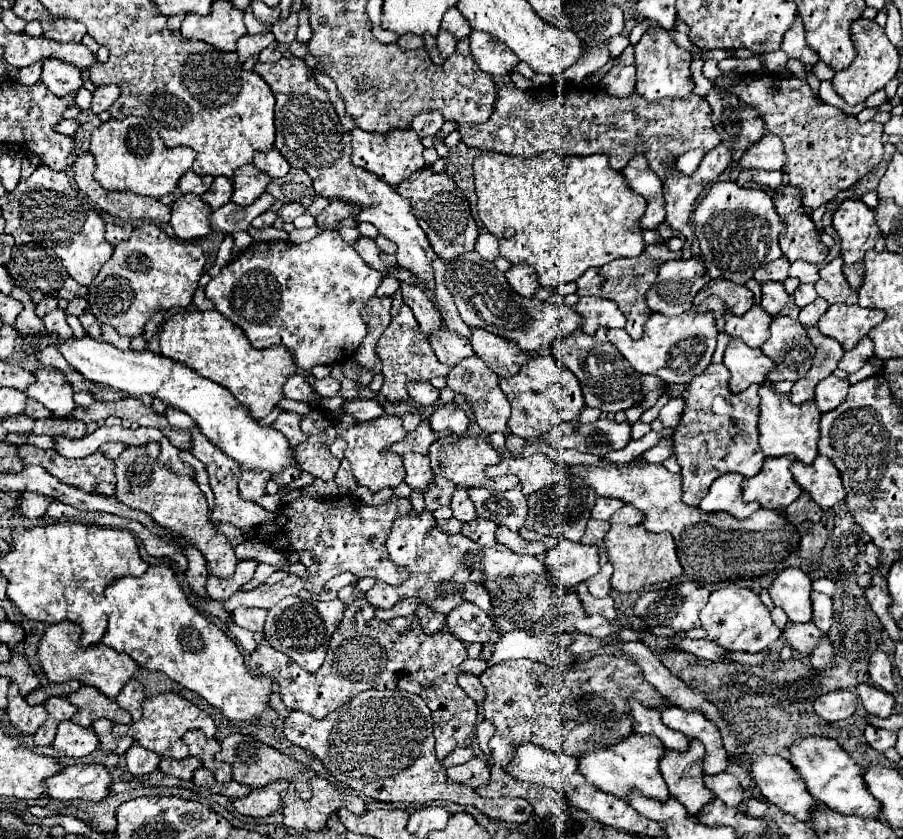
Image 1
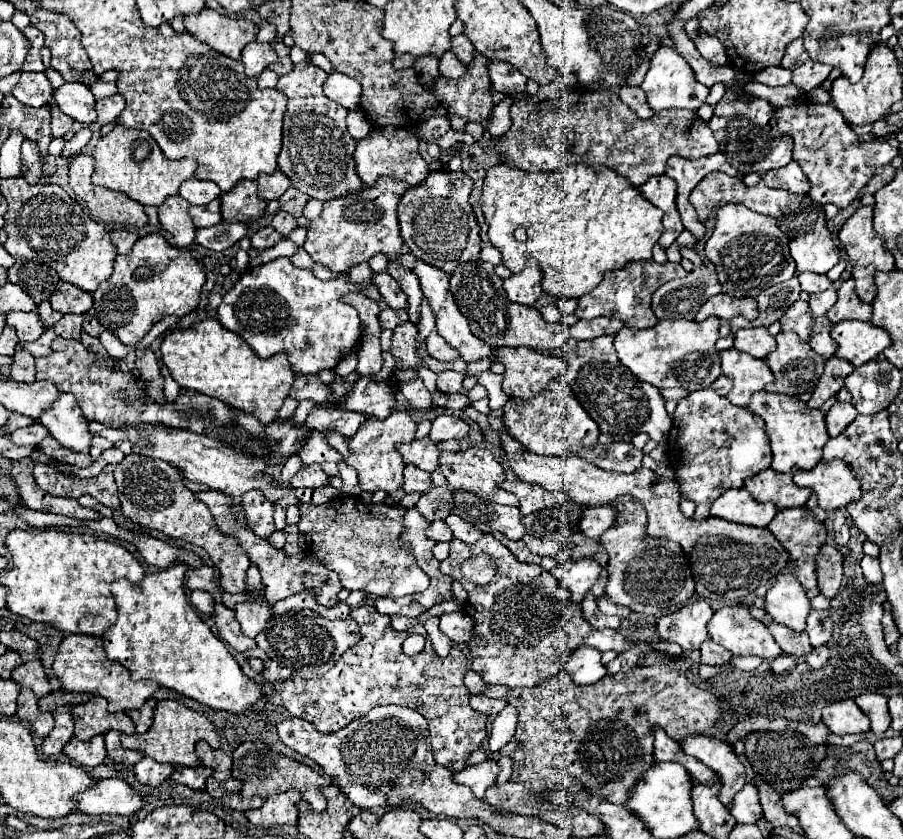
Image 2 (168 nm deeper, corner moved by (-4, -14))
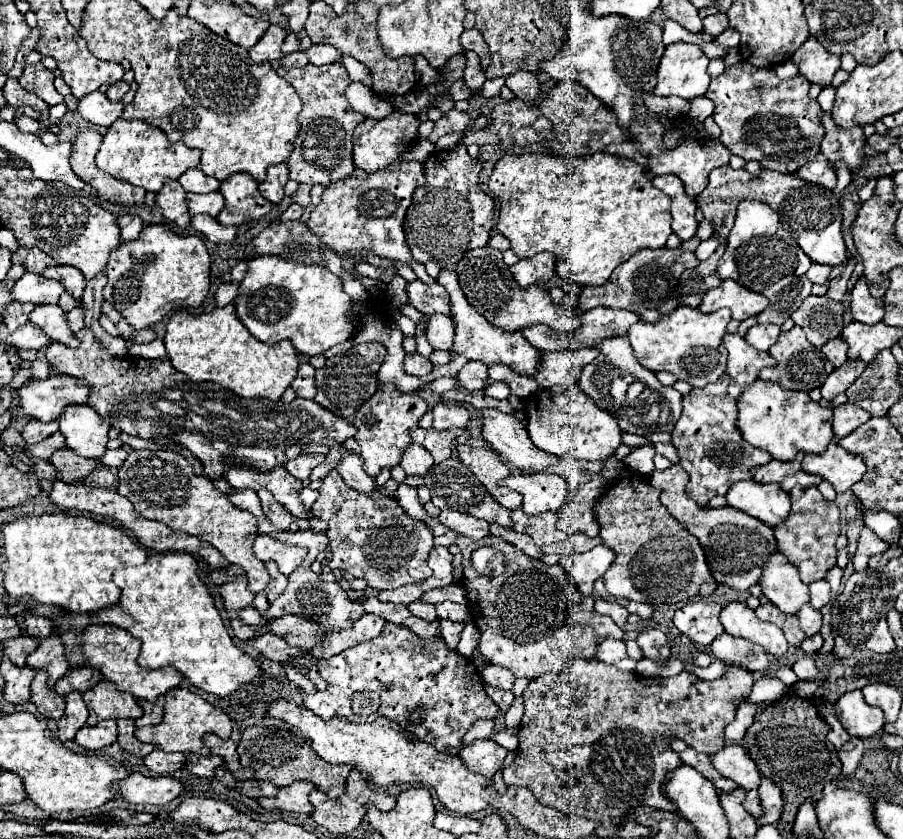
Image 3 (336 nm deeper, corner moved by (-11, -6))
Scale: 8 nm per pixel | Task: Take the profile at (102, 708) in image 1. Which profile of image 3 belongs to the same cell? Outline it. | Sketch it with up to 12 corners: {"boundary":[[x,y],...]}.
{"boundary":[[102,678],[84,692],[88,724],[140,718],[132,694]]}

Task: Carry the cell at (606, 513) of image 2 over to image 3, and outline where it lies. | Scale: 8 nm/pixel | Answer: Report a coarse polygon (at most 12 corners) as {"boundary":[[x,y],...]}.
{"boundary":[[600,474],[582,476],[558,510],[558,530],[598,536]]}

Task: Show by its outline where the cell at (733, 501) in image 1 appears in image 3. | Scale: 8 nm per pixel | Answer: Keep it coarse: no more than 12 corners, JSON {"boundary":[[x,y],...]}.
{"boundary":[[736,482],[728,506],[770,528],[790,514],[790,494],[774,482]]}

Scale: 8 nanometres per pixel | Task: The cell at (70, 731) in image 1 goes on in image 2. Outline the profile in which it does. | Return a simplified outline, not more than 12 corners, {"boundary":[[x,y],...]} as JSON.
{"boundary":[[103,736],[73,738],[63,754],[79,766],[95,768],[107,750]]}

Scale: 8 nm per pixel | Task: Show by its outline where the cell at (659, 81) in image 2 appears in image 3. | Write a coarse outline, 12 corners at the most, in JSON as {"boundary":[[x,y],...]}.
{"boundary":[[666,46],[658,96],[704,96],[712,80],[700,46]]}

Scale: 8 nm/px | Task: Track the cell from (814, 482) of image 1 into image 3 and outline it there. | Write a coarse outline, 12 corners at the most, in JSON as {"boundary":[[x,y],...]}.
{"boundary":[[830,442],[802,468],[850,490],[866,474],[860,456]]}

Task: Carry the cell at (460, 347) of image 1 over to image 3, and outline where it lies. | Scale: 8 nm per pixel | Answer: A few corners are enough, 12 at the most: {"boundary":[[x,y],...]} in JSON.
{"boundary":[[446,314],[428,318],[426,338],[434,350],[452,350],[454,326]]}

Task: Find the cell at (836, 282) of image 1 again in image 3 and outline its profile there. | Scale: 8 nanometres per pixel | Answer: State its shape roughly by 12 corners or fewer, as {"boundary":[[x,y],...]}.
{"boundary":[[860,278],[850,294],[856,322],[878,324],[884,318],[884,300],[868,292]]}

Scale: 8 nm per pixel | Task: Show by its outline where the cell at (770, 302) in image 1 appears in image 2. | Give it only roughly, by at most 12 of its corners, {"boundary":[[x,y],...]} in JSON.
{"boundary":[[797,300],[781,316],[783,332],[795,332],[803,342],[813,324],[807,302]]}

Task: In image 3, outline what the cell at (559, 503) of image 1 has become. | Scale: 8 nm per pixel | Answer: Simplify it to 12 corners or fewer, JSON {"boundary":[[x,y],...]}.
{"boundary":[[512,512],[512,530],[528,534],[536,546],[564,540],[556,512],[528,516]]}

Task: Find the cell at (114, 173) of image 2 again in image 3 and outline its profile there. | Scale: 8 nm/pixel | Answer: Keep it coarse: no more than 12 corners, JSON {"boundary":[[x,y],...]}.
{"boundary":[[118,118],[96,164],[158,192],[200,150],[144,120]]}

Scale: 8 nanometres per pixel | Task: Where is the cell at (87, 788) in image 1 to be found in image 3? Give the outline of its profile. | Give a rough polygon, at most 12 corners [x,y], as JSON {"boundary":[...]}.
{"boundary":[[140,772],[116,782],[130,804],[170,804],[184,792],[176,778]]}

